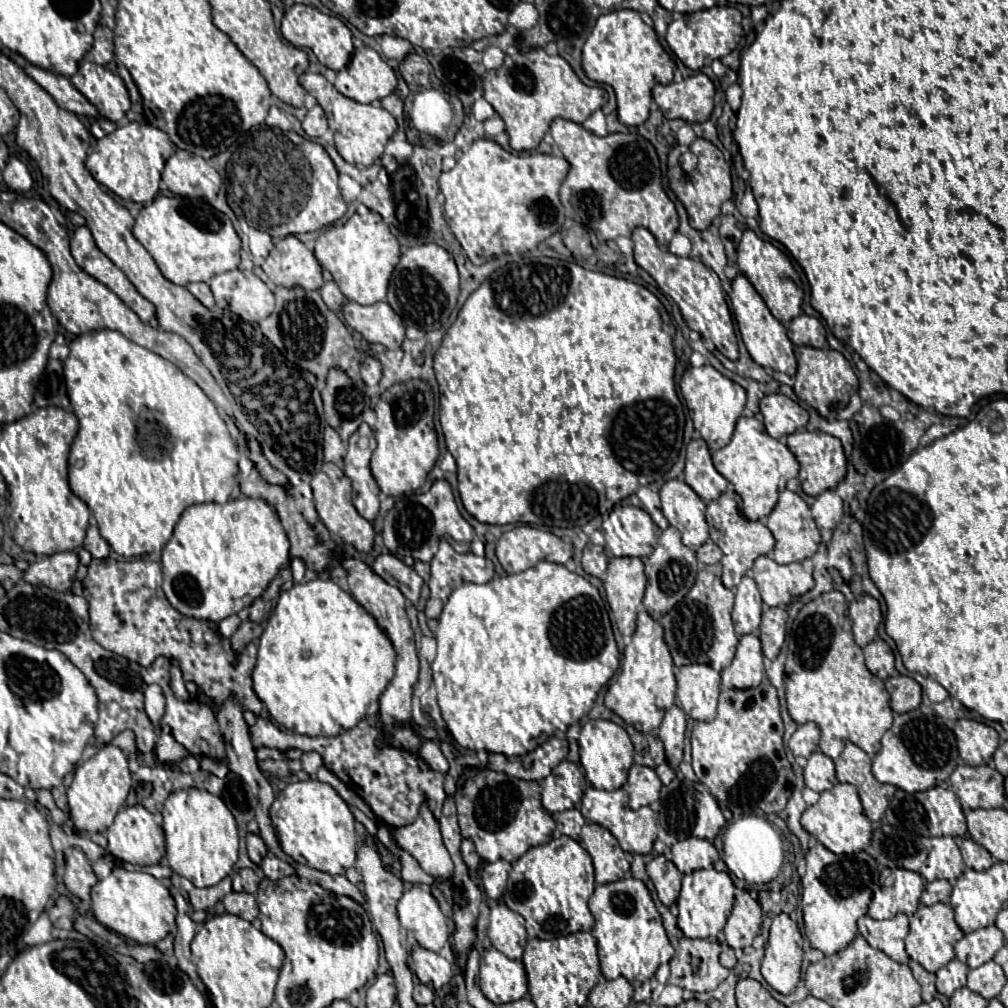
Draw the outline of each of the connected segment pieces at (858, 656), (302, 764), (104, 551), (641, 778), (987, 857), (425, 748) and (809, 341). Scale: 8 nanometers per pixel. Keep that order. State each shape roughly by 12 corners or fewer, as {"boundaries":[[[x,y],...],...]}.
{"boundaries":[[[840,591],[792,623],[786,701],[820,749],[870,757],[890,729]],[[316,751],[304,753],[296,765],[308,775],[324,763]],[[96,525],[88,527],[84,549],[92,557],[108,557],[110,545]],[[632,765],[624,789],[632,809],[658,801],[656,771]],[[972,837],[960,845],[966,867],[984,871],[992,855]],[[424,741],[418,753],[432,769],[448,769],[436,741]],[[798,315],[788,325],[794,345],[828,349],[820,319]]]}

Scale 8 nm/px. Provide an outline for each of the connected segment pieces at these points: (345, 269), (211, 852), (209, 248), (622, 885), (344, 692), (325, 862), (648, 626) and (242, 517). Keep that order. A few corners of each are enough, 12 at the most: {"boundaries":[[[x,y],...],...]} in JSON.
{"boundaries":[[[354,213],[314,255],[350,301],[386,299],[400,245],[378,213]],[[206,789],[164,801],[166,859],[196,887],[238,861],[236,820]],[[158,195],[134,237],[176,285],[240,265],[232,221]],[[640,879],[596,885],[606,979],[644,983],[672,959],[662,917]],[[294,583],[252,679],[278,725],[340,735],[394,677],[376,619]],[[289,782],[270,817],[284,853],[344,875],[356,821],[330,785]],[[638,613],[606,707],[640,733],[674,705],[664,629]],[[272,505],[182,513],[162,551],[170,605],[218,623],[290,567]]]}

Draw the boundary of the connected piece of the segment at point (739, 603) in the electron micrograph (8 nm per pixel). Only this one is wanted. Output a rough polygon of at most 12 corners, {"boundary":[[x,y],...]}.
{"boundary":[[754,579],[736,587],[732,611],[738,635],[756,633],[762,597]]}

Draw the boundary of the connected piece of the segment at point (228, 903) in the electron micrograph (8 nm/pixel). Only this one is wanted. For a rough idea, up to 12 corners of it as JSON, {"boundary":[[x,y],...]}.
{"boundary":[[232,891],[222,899],[228,913],[254,921],[259,909],[250,893]]}

